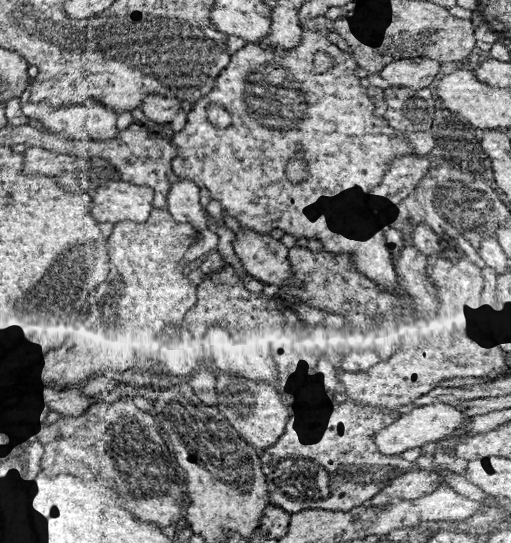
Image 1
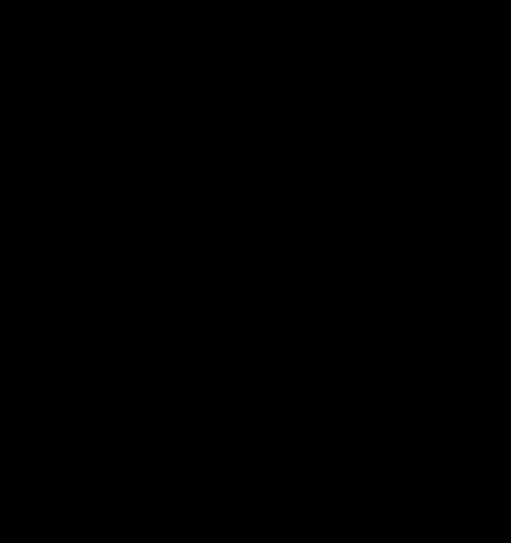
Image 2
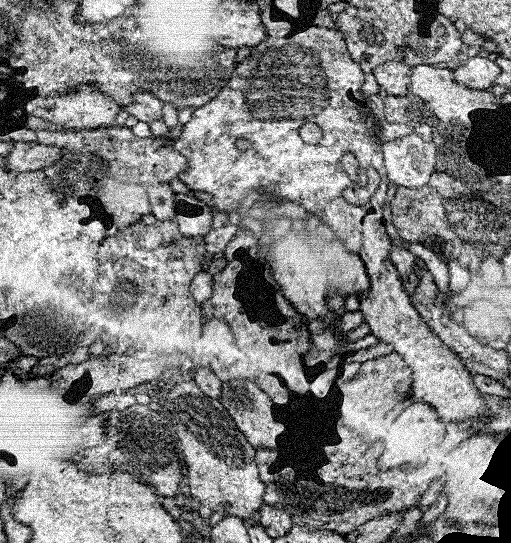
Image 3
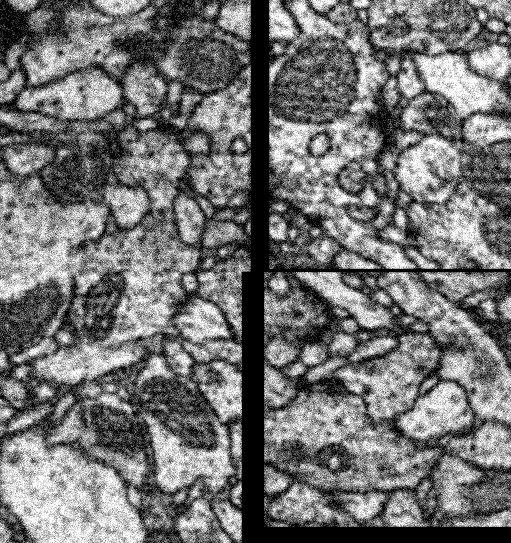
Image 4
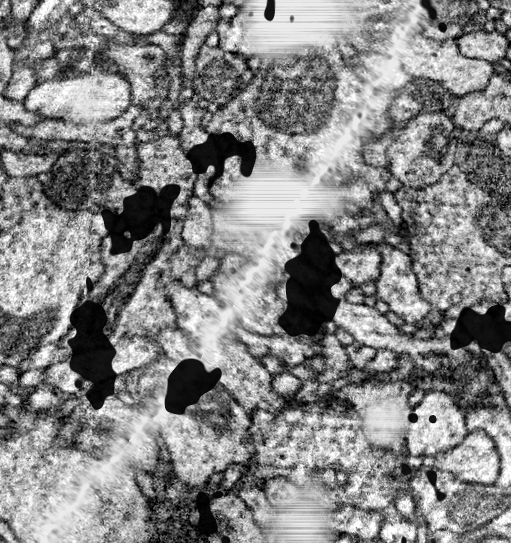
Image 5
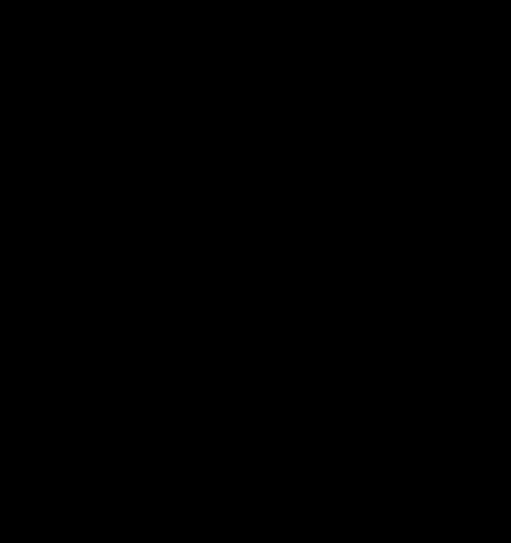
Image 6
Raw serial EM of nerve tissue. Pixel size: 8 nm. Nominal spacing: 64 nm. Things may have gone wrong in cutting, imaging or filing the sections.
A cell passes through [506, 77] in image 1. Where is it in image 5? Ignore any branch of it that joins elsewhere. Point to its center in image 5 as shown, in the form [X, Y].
[488, 46]

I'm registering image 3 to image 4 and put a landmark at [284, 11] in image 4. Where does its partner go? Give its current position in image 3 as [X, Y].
[250, 16]

